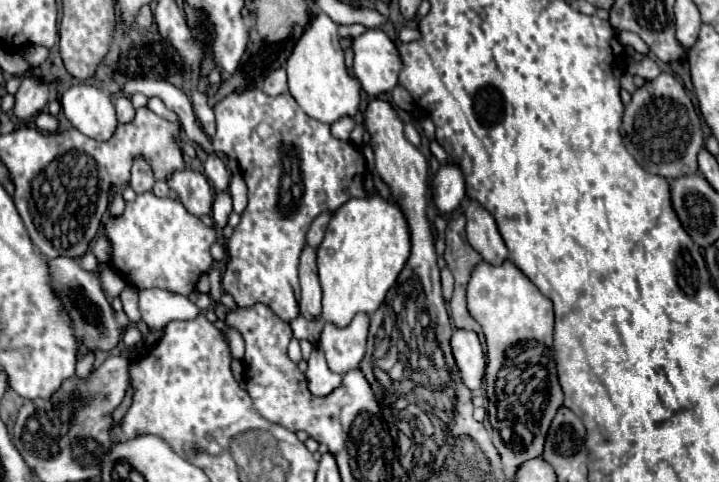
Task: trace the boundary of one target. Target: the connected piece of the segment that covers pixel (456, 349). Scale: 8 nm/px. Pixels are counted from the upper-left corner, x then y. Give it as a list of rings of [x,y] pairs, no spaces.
[[[455,329],[451,337],[451,347],[463,383],[471,391],[479,389],[485,375],[485,355],[477,333],[467,329]]]

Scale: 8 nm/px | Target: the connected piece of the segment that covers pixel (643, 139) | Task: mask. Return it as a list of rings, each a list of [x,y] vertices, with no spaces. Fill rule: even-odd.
[[[661,73],[655,81],[647,81],[631,93],[631,101],[623,115],[623,131],[627,137],[627,151],[645,171],[667,179],[697,173],[697,153],[703,147],[701,119],[685,87],[673,75]]]

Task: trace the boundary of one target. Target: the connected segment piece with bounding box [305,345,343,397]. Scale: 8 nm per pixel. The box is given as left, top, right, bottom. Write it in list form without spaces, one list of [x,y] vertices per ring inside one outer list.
[[[315,345],[313,353],[309,357],[309,367],[305,371],[305,377],[307,377],[307,383],[309,383],[309,391],[317,397],[329,395],[343,381],[343,375],[337,375],[327,367],[323,351],[321,351],[319,345]]]

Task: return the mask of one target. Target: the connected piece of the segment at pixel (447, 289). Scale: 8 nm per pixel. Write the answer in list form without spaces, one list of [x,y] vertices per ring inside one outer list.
[[[447,267],[441,269],[441,287],[443,287],[445,301],[449,301],[451,293],[453,293],[453,275],[451,275],[451,271]]]

